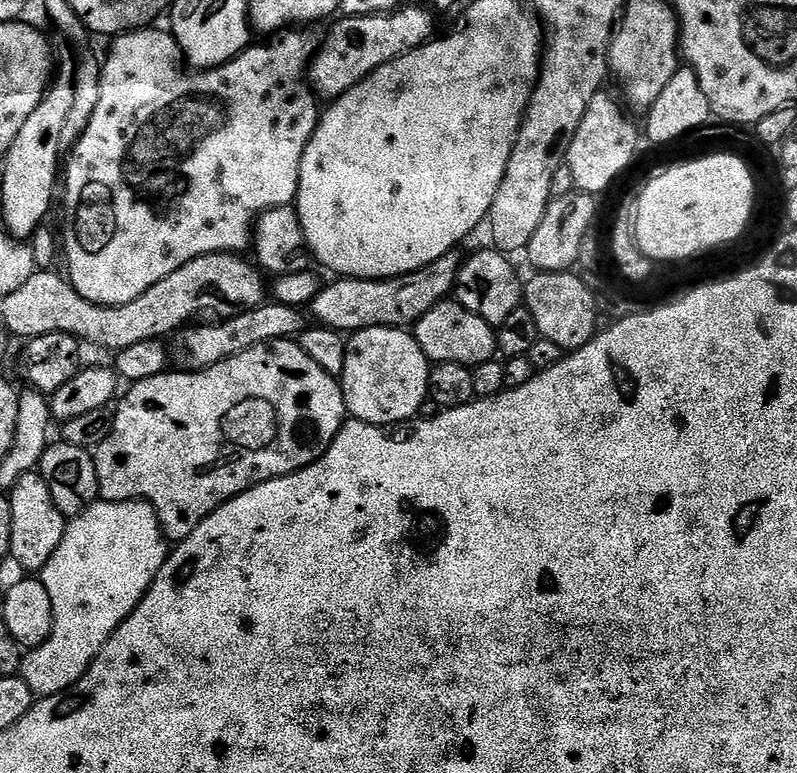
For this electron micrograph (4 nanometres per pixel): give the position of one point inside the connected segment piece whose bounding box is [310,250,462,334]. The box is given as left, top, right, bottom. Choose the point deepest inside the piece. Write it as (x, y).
(347, 306)

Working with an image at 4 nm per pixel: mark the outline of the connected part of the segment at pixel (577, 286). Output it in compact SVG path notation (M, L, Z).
M569 270L566 272L541 272L535 273L532 281L525 283L522 288L523 307L534 314L534 322L538 322L541 337L550 342L555 342L565 353L576 352L582 346L591 342L598 331L596 318L596 295L589 288L580 274Z

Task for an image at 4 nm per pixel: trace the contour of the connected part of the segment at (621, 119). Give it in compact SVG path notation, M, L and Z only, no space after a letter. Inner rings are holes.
M602 90L590 98L590 106L582 118L582 126L578 126L578 134L574 134L574 142L570 142L567 163L570 166L572 182L577 192L601 194L628 167L636 156L636 147L642 140L642 132L636 129L636 124L627 116L629 113L622 107L621 101Z

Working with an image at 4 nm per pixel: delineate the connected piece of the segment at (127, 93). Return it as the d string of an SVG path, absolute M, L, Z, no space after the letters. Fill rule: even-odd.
M149 26L147 28L139 28L136 32L123 32L121 36L115 37L111 41L112 44L108 48L108 57L105 55L102 60L102 98L98 98L98 110L94 110L94 118L90 118L90 126L86 126L86 130L82 134L80 141L70 149L69 158L62 168L62 200L64 196L64 236L62 232L62 256L68 259L67 279L74 286L74 290L78 290L78 294L82 294L84 300L89 300L95 304L125 304L126 302L134 302L134 298L138 298L142 294L146 294L146 290L150 290L150 286L154 286L158 282L162 282L162 278L166 278L166 274L174 274L174 270L178 270L178 266L186 266L186 262L190 262L199 256L206 254L214 254L215 252L231 252L233 254L244 254L249 251L250 245L254 240L254 229L257 220L269 212L272 208L287 208L295 201L298 190L300 189L300 171L302 170L302 158L306 154L306 146L310 142L310 138L316 133L316 127L320 125L322 115L322 104L318 99L313 85L309 83L306 77L310 72L310 65L313 56L318 51L318 40L311 36L308 30L285 30L272 40L269 44L253 43L244 49L240 55L234 57L230 62L226 62L217 68L206 68L203 70L188 70L184 73L180 69L180 64L184 60L182 50L178 46L178 42L172 37L171 31L164 32L160 26Z

